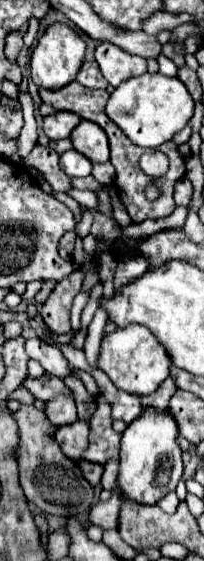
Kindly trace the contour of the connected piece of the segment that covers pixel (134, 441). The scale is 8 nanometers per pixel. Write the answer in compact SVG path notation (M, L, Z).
M147 407L133 423L127 425L121 437L121 459L117 487L127 499L137 503L157 503L169 491L175 491L183 473L183 459L179 447L179 427L169 411L155 411Z

